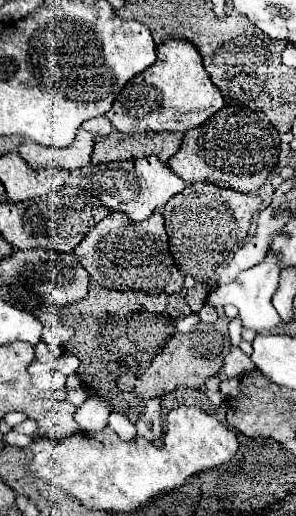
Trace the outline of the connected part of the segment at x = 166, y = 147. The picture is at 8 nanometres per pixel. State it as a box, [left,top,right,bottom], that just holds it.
[92,132,182,162]

